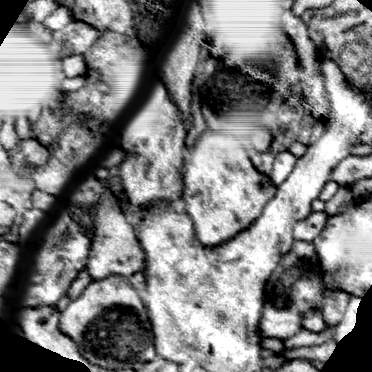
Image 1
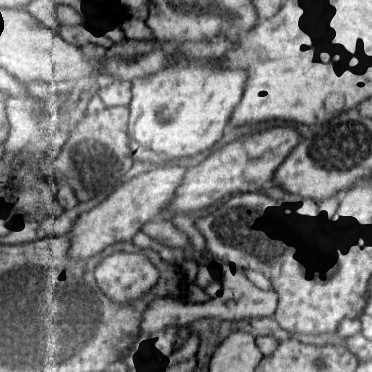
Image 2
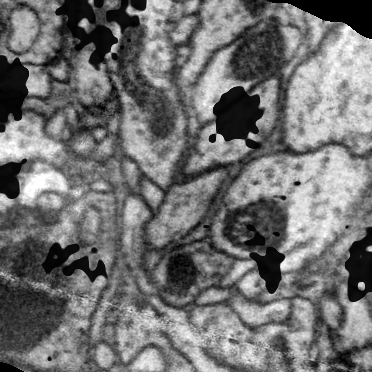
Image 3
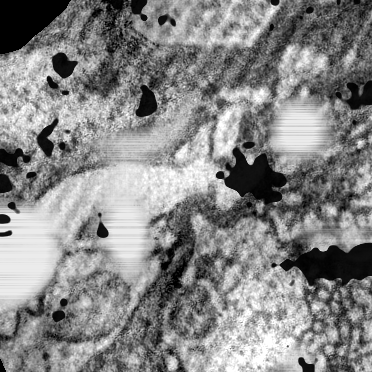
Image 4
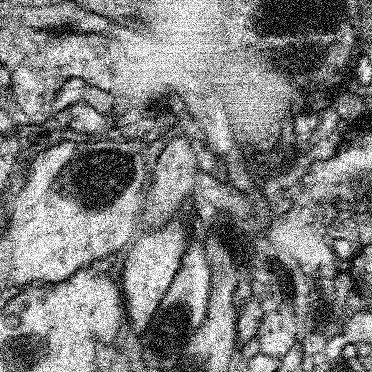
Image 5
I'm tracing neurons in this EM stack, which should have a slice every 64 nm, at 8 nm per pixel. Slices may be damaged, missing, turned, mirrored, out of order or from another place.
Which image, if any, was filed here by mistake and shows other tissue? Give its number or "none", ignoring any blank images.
4

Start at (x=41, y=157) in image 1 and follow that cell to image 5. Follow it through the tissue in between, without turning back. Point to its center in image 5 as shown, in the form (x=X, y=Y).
(x=367, y=234)

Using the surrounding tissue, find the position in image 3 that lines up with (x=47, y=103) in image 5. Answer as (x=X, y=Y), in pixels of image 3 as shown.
(x=284, y=314)

